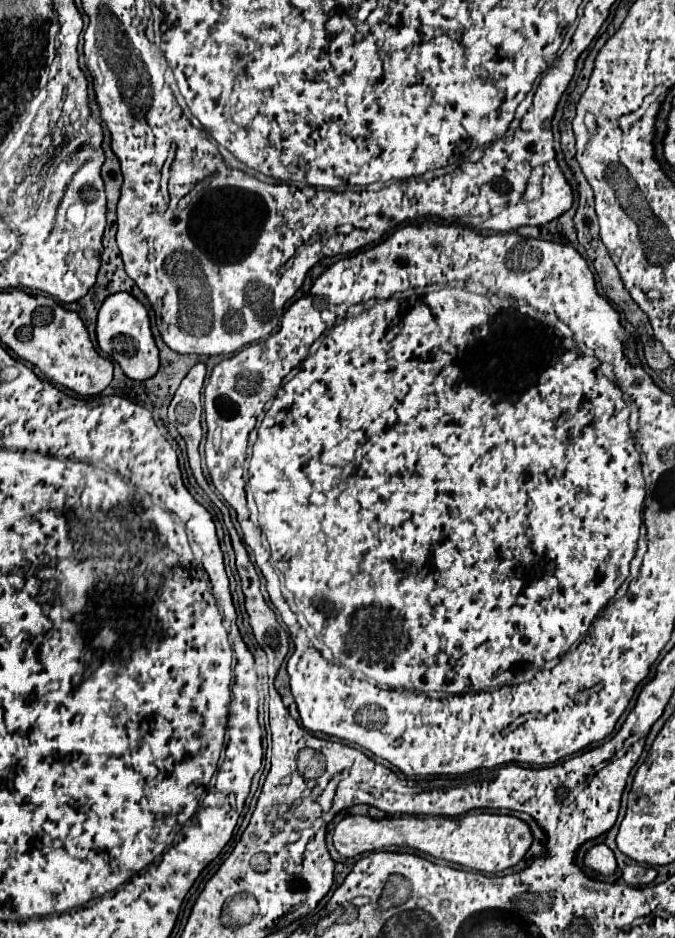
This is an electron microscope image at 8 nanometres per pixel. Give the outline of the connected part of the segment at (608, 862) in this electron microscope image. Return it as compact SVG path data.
M595 844L591 846L585 856L583 856L583 862L587 868L595 870L597 874L613 874L617 870L617 860L615 860L615 854L613 850L607 846L607 844Z

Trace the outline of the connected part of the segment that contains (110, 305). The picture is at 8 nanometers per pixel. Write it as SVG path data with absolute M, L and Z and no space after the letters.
M115 292L105 298L97 316L97 344L133 380L147 380L159 368L159 348L155 344L147 308L129 292Z

